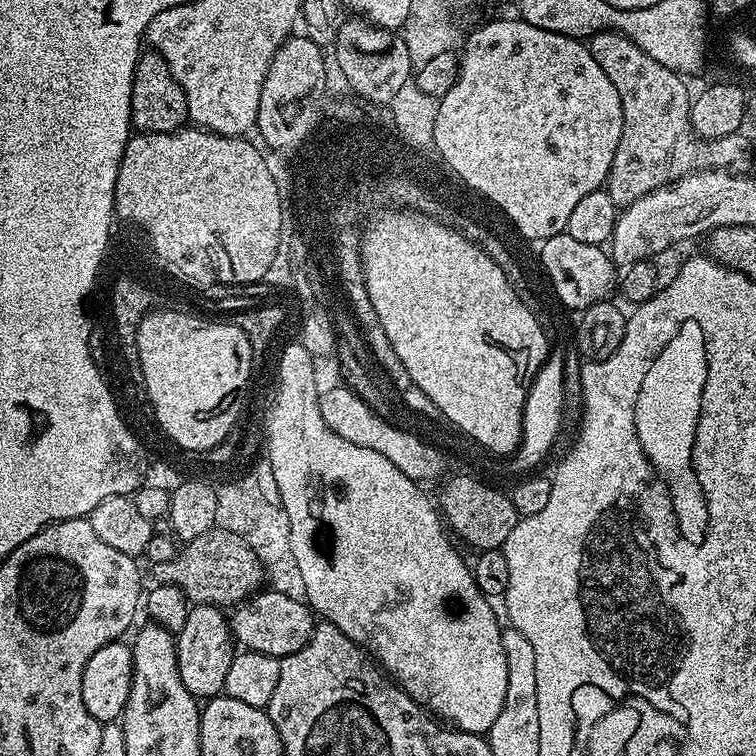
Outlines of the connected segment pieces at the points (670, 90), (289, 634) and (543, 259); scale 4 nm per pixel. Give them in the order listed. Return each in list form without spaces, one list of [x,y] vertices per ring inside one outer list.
[[[595,32],[587,45],[590,54],[594,54],[594,62],[614,82],[614,90],[618,90],[622,102],[622,138],[606,181],[606,190],[618,206],[633,204],[638,198],[692,172],[727,170],[748,174],[753,171],[752,144],[744,134],[735,132],[717,140],[702,140],[696,135],[690,118],[690,91],[679,72],[666,70],[662,62],[654,62],[646,50],[638,50],[620,32]]]
[[[273,590],[258,592],[237,605],[233,612],[230,616],[233,639],[247,651],[270,654],[279,660],[297,653],[312,637],[316,625],[315,615],[307,603]]]
[[[566,230],[539,245],[538,263],[543,275],[545,277],[548,275],[557,298],[566,307],[577,308],[577,310],[589,308],[597,304],[599,300],[605,299],[611,288],[613,291],[618,280],[617,265],[612,263],[611,255],[601,245],[578,242],[570,238]]]

